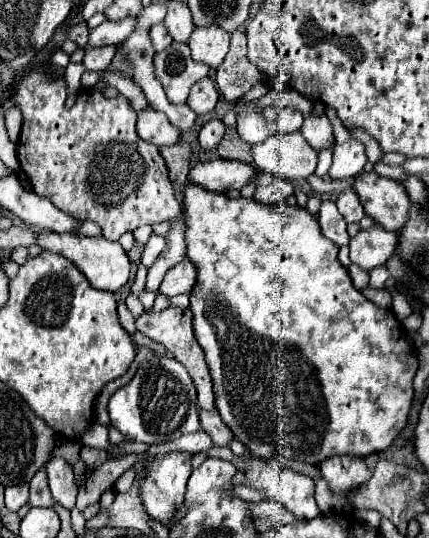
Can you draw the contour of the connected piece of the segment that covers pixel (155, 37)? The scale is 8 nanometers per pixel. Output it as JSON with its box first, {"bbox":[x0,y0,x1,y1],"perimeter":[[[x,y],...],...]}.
{"bbox":[151,23,173,51],"perimeter":[[[159,23],[159,25],[155,25],[155,27],[151,29],[151,41],[153,41],[153,49],[155,49],[155,51],[163,51],[165,47],[169,47],[169,45],[173,43],[173,39],[171,39],[171,35],[165,31],[163,23]]]}

